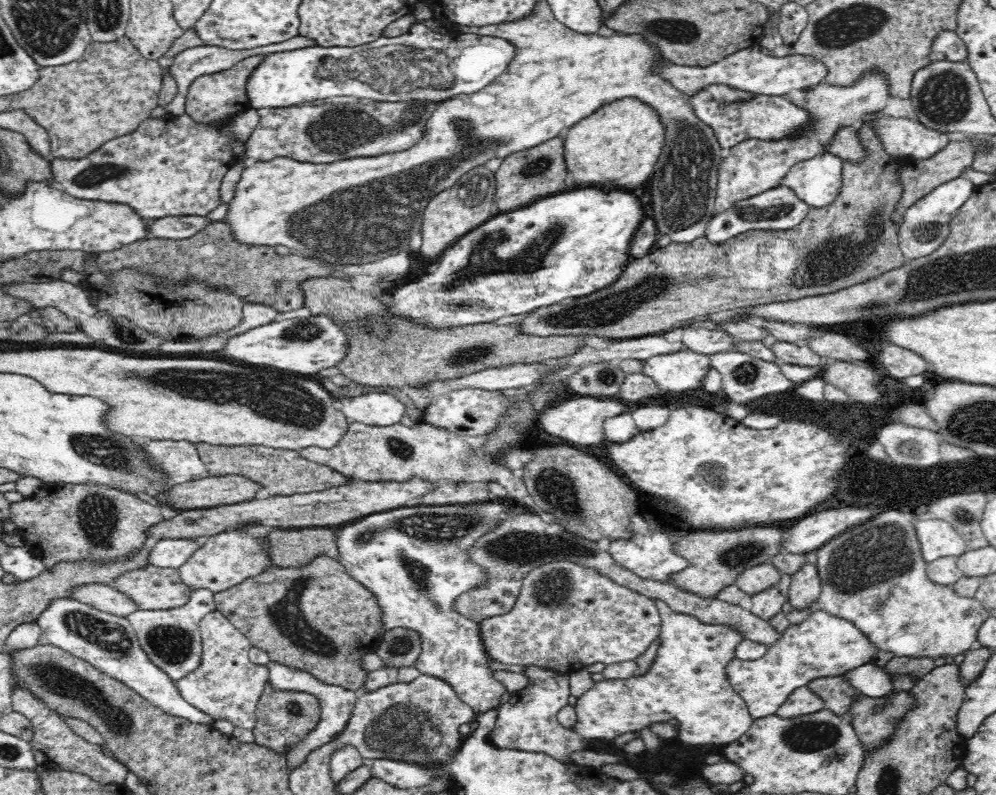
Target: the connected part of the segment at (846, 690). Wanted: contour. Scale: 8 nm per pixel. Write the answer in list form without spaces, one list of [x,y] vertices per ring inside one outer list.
[[[844,675],[818,678],[818,680],[812,680],[808,687],[820,695],[824,701],[824,708],[847,719],[854,702],[864,695]]]

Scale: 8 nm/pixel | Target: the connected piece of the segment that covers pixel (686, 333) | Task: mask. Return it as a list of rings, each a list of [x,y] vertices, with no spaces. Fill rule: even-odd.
[[[689,323],[683,325],[683,335],[680,341],[688,349],[695,348],[699,353],[709,355],[734,350],[733,344],[736,342],[732,335],[720,329],[694,328]]]

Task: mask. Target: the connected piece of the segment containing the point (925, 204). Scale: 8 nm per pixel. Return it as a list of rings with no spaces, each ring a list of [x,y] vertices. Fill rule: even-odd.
[[[958,176],[936,186],[930,194],[926,194],[904,211],[902,221],[899,222],[899,247],[906,260],[927,256],[940,248],[952,230],[952,219],[956,218],[960,206],[974,194],[976,188],[967,176]]]

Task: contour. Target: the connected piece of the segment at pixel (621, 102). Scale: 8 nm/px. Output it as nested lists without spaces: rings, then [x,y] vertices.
[[[636,97],[619,98],[602,105],[595,113],[573,124],[565,139],[564,157],[568,167],[569,186],[603,186],[632,190],[646,182],[652,174],[662,150],[667,146],[667,131],[658,109]]]

